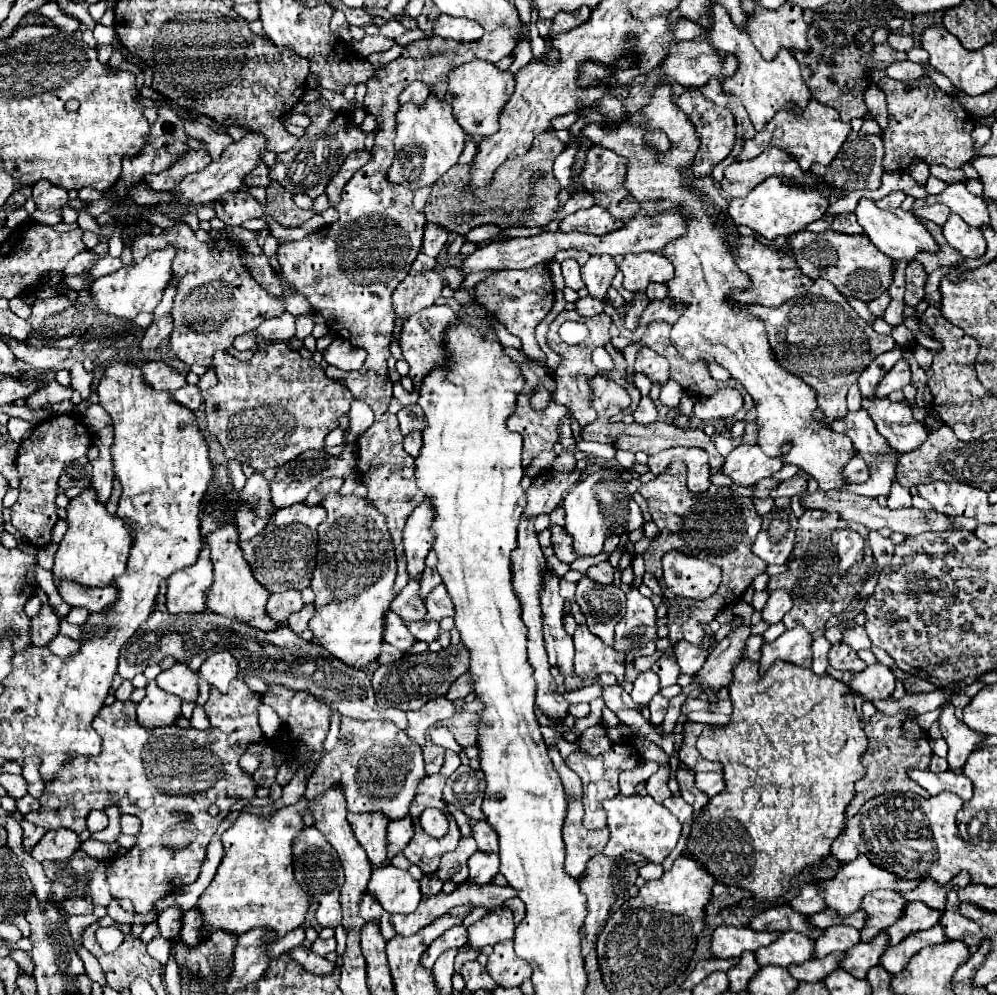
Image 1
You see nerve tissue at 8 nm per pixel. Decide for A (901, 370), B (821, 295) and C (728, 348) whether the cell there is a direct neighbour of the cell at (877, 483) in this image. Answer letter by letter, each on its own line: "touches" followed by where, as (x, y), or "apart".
A: apart
B: touches (839, 419)
C: touches (843, 433)

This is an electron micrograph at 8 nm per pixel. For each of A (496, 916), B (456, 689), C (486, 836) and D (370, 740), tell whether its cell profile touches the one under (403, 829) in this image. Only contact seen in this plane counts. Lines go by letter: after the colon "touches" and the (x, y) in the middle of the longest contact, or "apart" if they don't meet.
A: apart
B: apart
C: apart
D: touches (399, 820)

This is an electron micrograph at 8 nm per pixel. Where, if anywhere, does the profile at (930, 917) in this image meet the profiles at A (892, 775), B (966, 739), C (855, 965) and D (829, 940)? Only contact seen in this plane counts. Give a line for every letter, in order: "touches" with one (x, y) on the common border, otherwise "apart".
A: apart
B: apart
C: touches (889, 936)
D: apart

